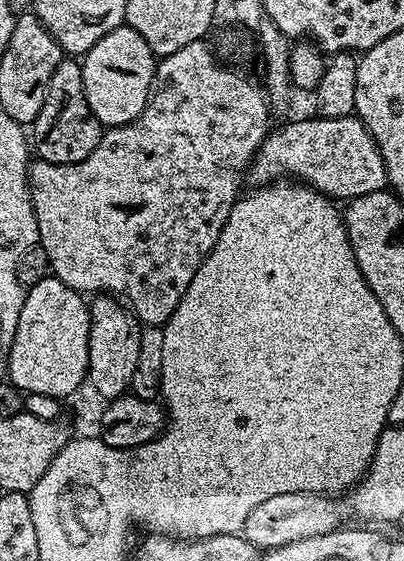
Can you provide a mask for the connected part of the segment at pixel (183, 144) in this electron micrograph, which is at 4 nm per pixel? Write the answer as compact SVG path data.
M205 39L199 41L191 41L191 45L183 45L183 49L178 49L176 53L164 56L158 62L157 76L153 79L153 94L149 97L149 104L143 109L143 113L139 113L139 117L135 117L135 121L131 121L127 125L122 127L108 128L102 134L99 145L95 145L95 149L88 155L83 161L78 163L68 163L67 165L59 165L58 163L48 163L42 159L30 162L29 165L29 192L31 193L31 201L33 202L33 208L35 209L35 221L37 222L37 237L39 240L40 250L45 250L45 255L49 258L49 267L52 274L59 281L63 281L71 289L80 291L82 293L104 293L110 297L120 297L122 300L127 301L127 306L142 324L148 325L149 323L153 327L160 328L171 317L171 313L175 313L175 309L179 305L179 301L183 301L183 293L187 293L187 285L191 285L191 277L195 277L195 273L199 269L199 265L203 265L203 261L211 253L211 249L215 245L215 241L219 241L219 233L223 233L223 225L227 225L227 217L231 213L233 204L237 202L239 196L242 194L243 188L241 188L241 182L244 184L247 179L247 172L249 170L249 164L253 162L255 153L261 147L261 142L265 139L266 135L271 130L271 114L269 110L269 100L266 98L266 90L260 82L257 83L249 75L244 75L244 70L234 69L229 65L222 65L219 62L218 56L208 47L208 42Z

